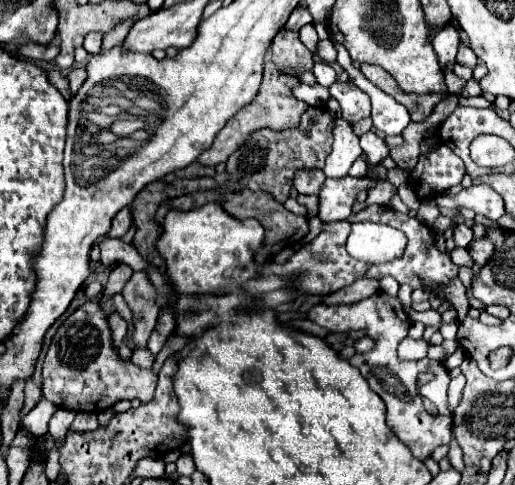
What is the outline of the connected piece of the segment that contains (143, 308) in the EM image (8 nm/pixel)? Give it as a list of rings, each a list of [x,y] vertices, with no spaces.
[[[134,272],[132,278],[126,282],[122,296],[134,314],[130,338],[136,348],[146,348],[158,320],[156,290],[152,288],[146,272]]]

